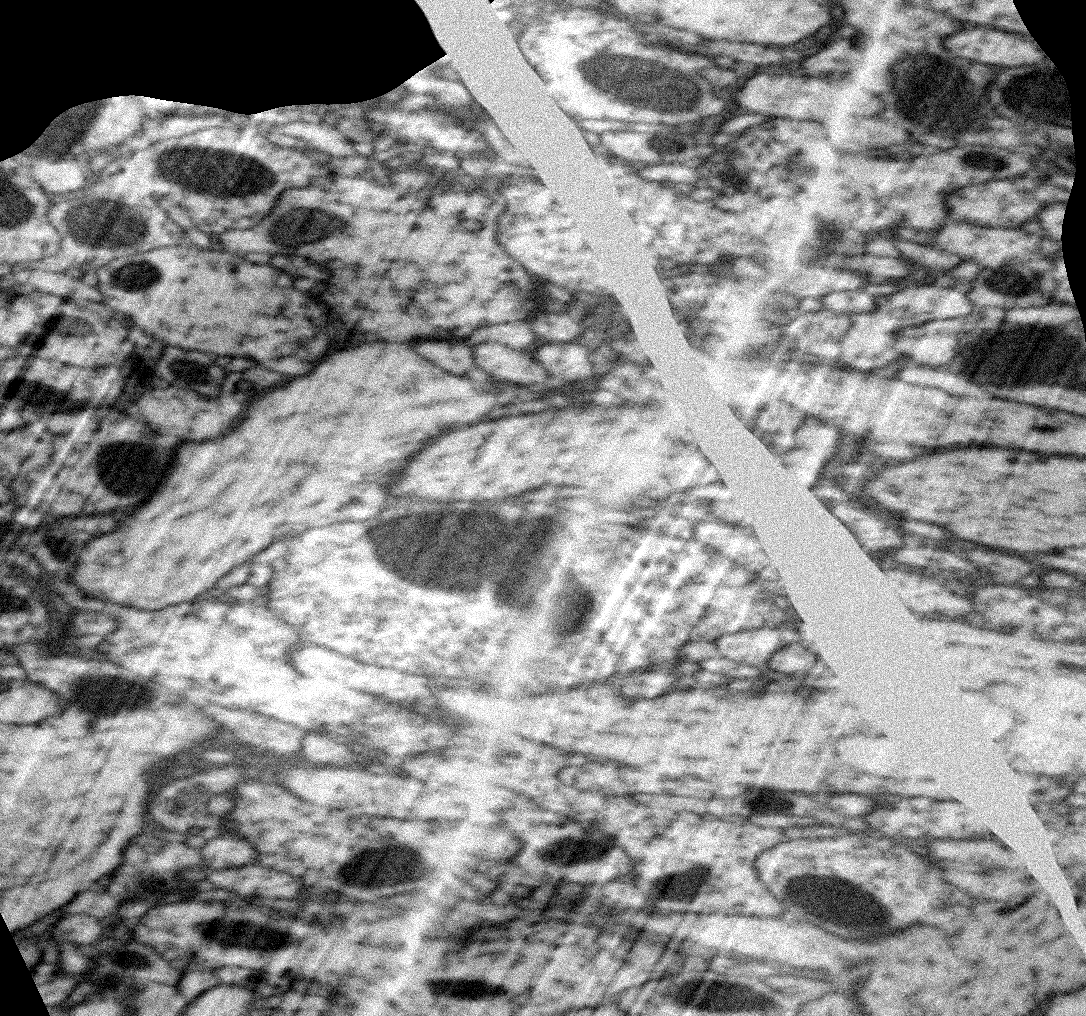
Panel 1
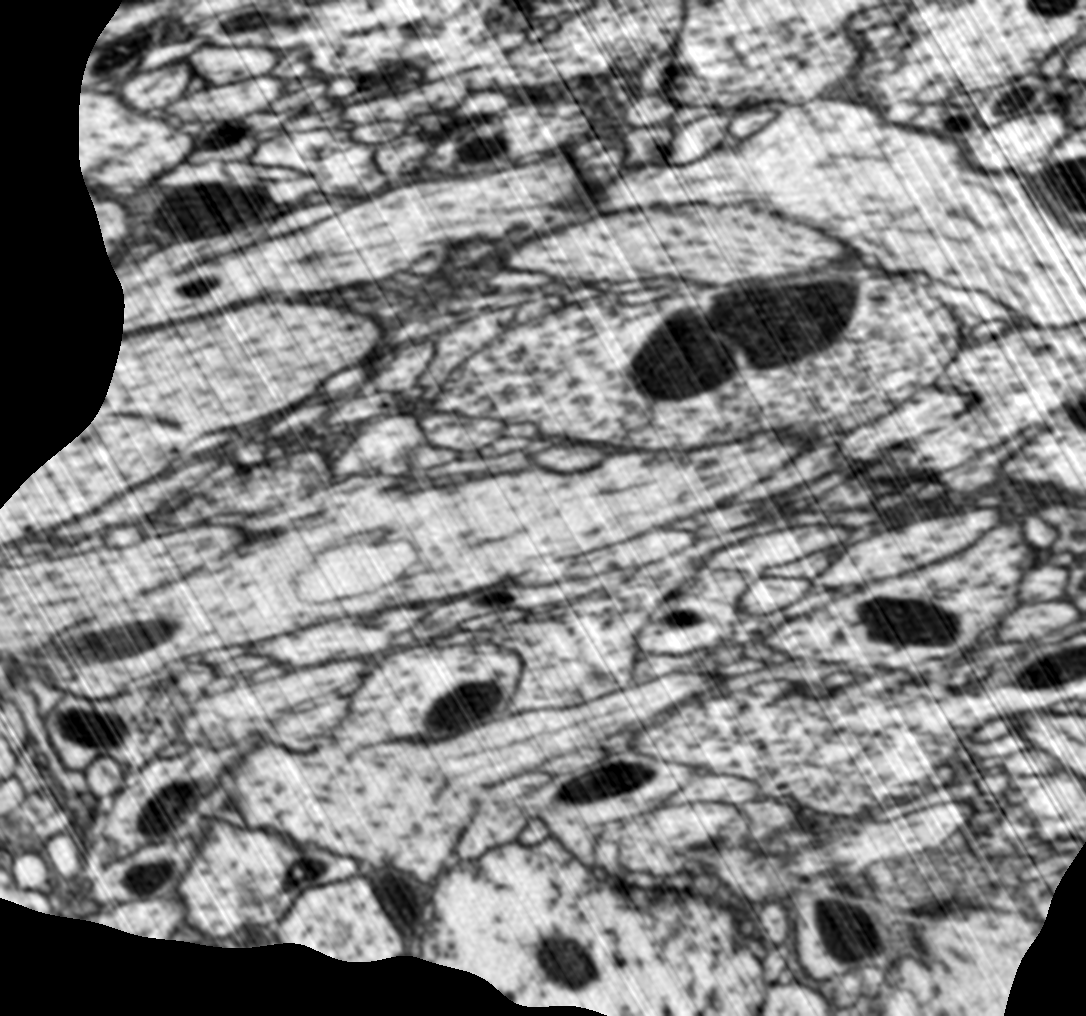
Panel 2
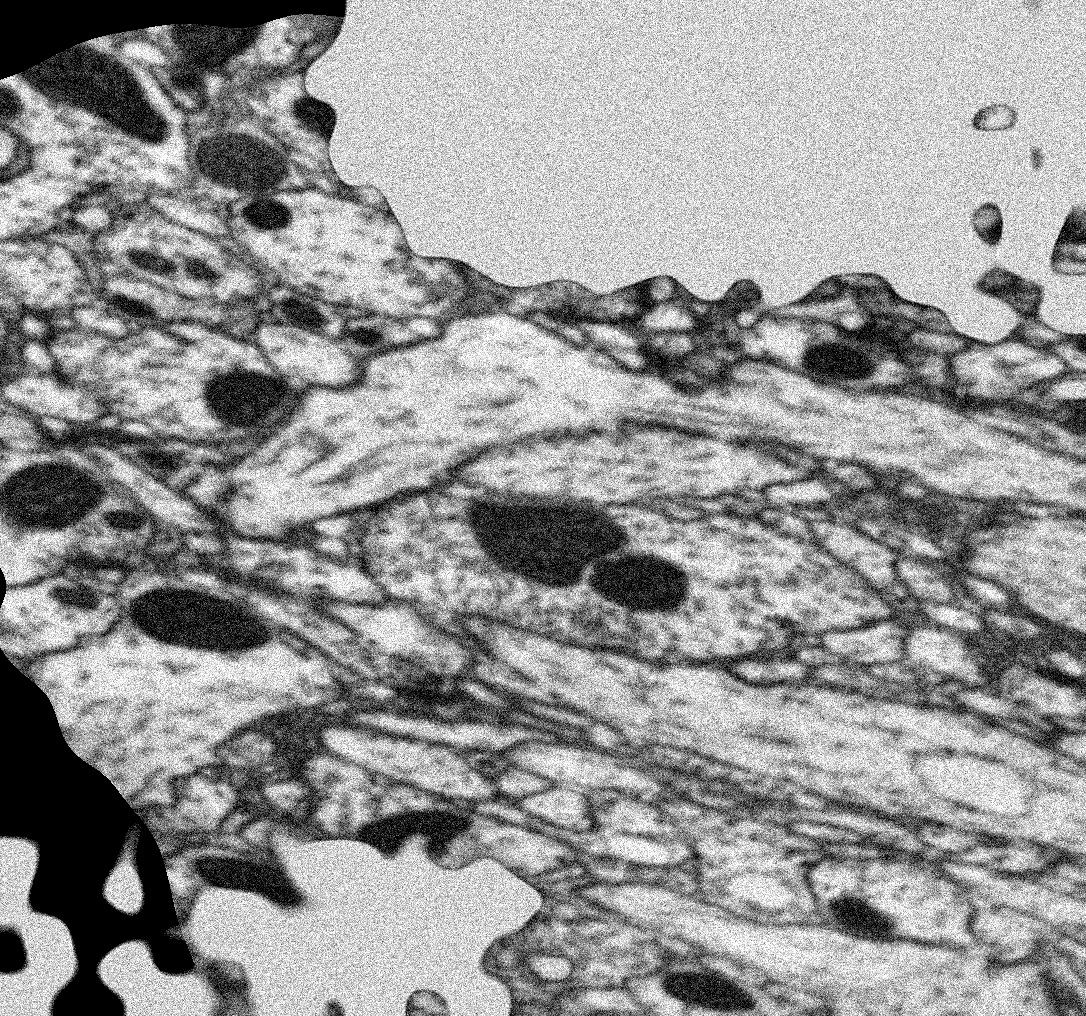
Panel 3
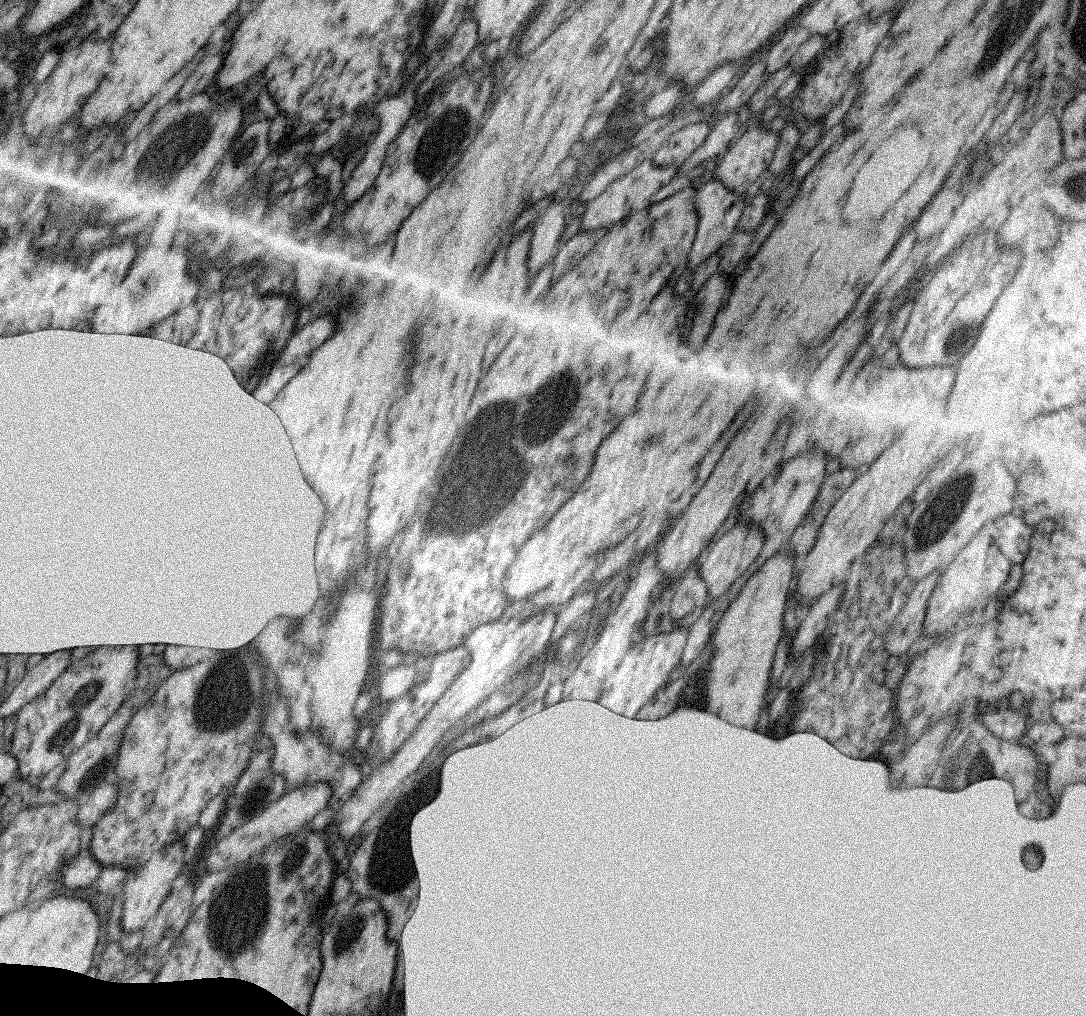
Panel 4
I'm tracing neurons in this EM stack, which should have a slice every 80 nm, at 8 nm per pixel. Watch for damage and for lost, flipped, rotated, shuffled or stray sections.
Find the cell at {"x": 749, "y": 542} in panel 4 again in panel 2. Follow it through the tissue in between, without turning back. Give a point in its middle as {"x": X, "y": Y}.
{"x": 770, "y": 593}

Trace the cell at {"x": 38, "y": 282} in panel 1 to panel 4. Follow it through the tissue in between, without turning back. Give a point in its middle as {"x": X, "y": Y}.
{"x": 34, "y": 683}

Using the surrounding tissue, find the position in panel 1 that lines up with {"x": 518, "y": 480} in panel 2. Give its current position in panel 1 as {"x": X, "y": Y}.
{"x": 723, "y": 701}

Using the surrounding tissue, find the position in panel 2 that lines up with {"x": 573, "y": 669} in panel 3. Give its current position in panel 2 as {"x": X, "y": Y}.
{"x": 742, "y": 459}

